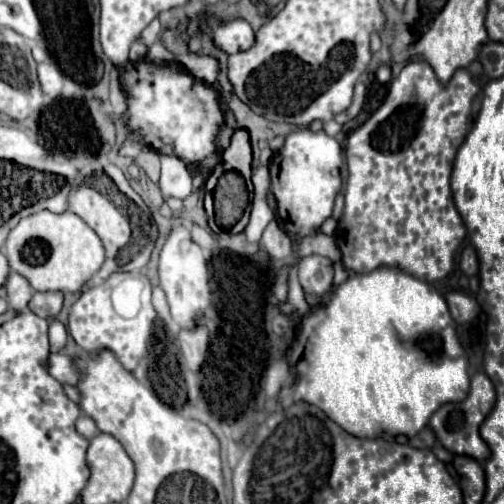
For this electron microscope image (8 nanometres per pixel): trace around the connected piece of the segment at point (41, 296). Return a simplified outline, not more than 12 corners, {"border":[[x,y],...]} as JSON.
{"border":[[36,292],[30,310],[42,318],[62,310],[64,292]]}

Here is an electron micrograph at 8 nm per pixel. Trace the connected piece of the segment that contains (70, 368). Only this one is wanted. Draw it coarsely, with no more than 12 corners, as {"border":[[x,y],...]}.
{"border":[[52,352],[46,370],[62,384],[76,384],[78,370],[64,352]]}

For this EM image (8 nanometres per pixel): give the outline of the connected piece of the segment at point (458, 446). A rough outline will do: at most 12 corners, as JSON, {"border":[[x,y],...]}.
{"border":[[472,378],[468,398],[438,408],[432,432],[446,450],[484,462],[482,420],[496,402],[490,378]]}

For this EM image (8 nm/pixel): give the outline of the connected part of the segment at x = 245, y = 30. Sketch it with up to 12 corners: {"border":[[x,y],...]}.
{"border":[[236,18],[214,24],[212,40],[228,54],[254,46],[252,26]]}

